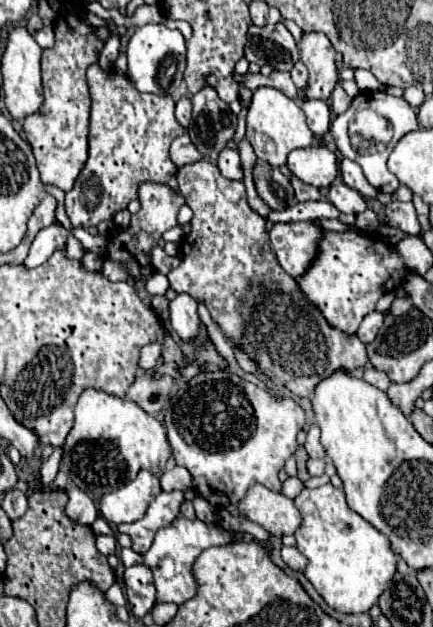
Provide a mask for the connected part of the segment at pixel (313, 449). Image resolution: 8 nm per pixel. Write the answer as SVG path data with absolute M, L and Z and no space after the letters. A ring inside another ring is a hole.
M312 424L310 430L306 432L304 448L306 448L306 452L308 452L310 458L324 458L324 456L326 456L324 448L322 448L322 444L320 444L320 428L318 428L316 424Z

